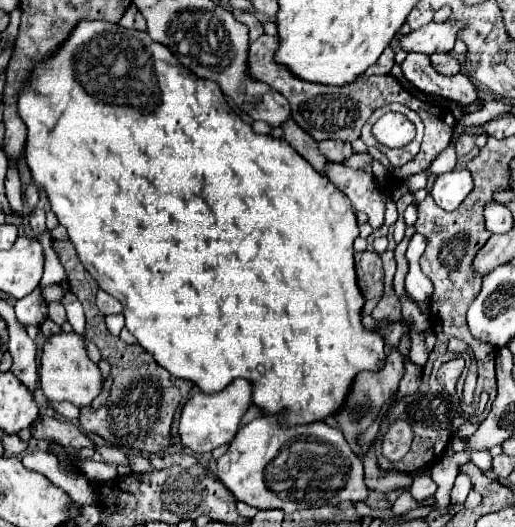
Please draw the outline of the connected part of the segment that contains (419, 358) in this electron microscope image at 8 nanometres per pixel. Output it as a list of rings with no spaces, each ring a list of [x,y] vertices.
[[[407,321],[407,325],[411,327],[411,349],[409,351],[409,359],[413,365],[417,365],[419,369],[425,367],[427,363],[427,351],[425,351],[425,343],[423,343],[423,333],[415,333],[411,321]]]

